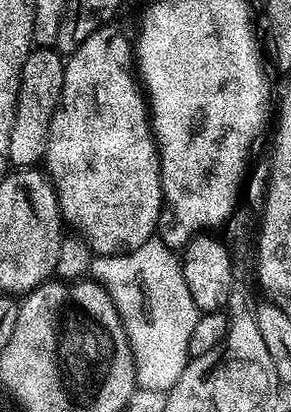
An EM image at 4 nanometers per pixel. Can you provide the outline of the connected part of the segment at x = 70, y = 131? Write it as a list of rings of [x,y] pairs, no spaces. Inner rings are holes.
[[[105,26],[94,30],[78,50],[64,61],[64,81],[60,104],[50,122],[48,148],[43,163],[56,186],[60,215],[78,224],[84,238],[101,256],[132,252],[142,242],[153,239],[160,207],[165,207],[160,181],[160,150],[152,129],[150,104],[134,71],[134,44],[122,29]]]

